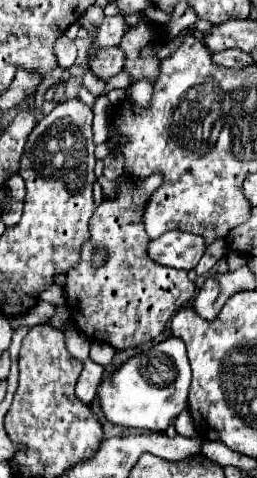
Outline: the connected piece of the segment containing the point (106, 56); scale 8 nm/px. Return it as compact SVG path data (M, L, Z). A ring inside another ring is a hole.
M98 48L92 56L88 56L88 70L104 82L116 76L120 68L122 68L122 52L118 52L116 48Z

